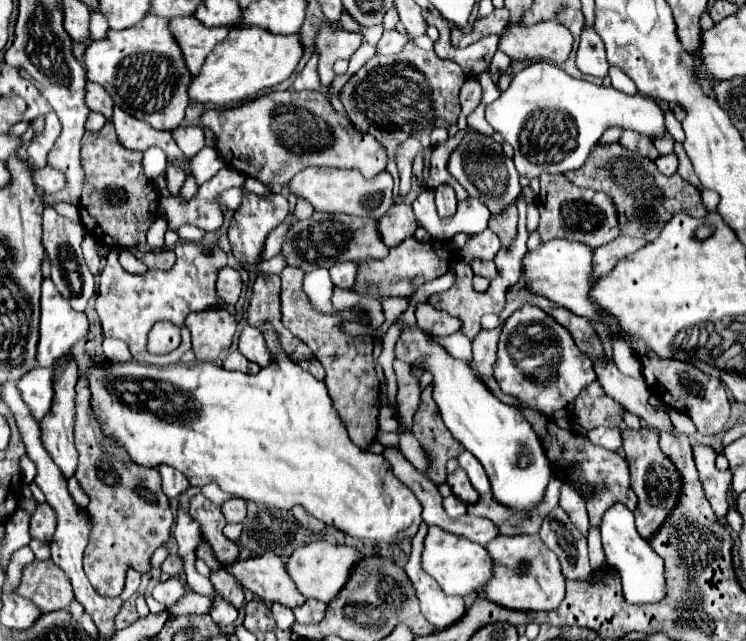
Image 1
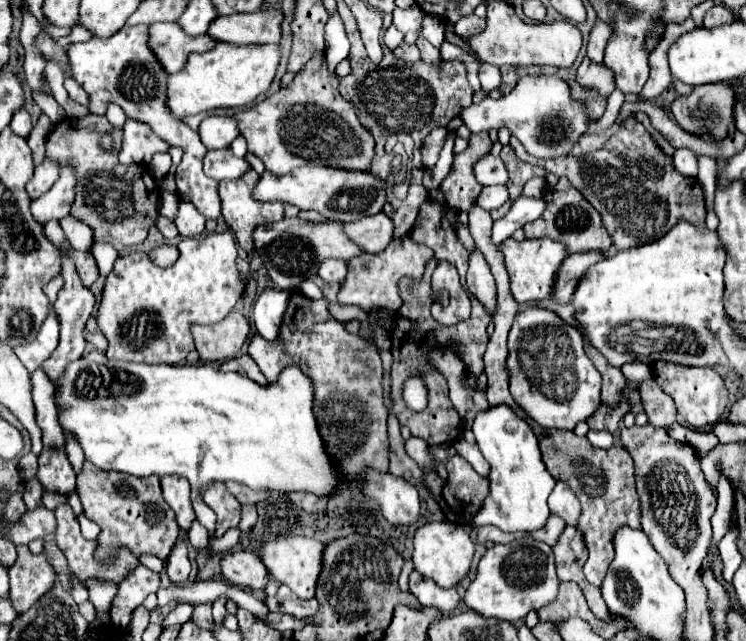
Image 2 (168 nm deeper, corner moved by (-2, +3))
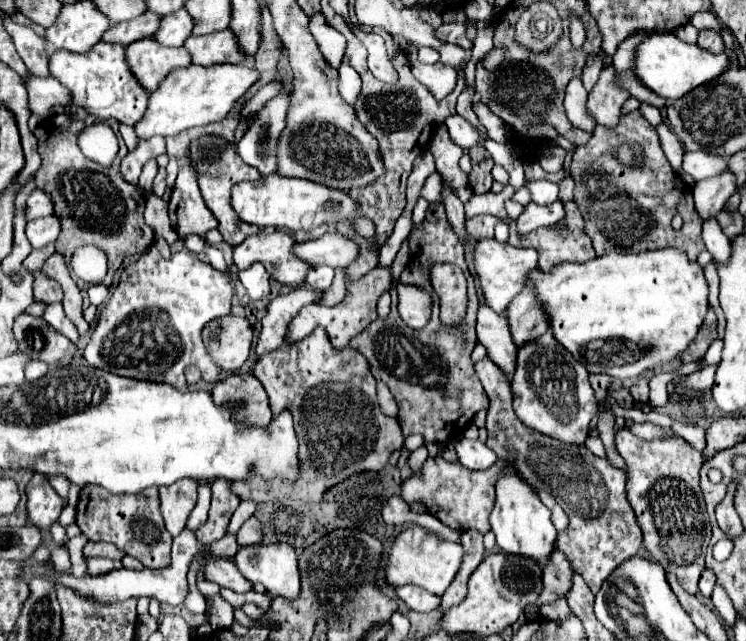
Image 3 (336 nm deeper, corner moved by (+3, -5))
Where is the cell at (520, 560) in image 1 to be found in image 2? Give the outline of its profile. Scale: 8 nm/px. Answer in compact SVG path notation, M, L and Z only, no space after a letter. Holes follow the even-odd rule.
M531 536L517 538L503 546L495 544L489 548L477 566L477 576L465 592L463 602L469 610L485 616L517 622L527 616L529 610L539 610L555 600L559 578L555 574L555 558L551 546L537 542Z

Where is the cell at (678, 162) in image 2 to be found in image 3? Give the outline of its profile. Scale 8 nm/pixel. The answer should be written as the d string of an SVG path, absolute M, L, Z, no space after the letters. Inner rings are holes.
M686 152L682 160L682 172L692 176L694 180L704 180L726 170L728 162L724 158L716 158L704 152Z

